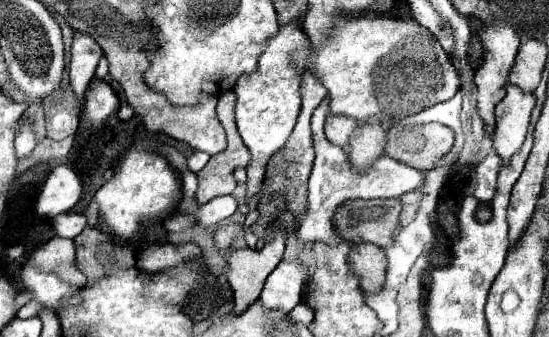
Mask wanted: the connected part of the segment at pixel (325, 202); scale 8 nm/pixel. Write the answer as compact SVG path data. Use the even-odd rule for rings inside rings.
M323 100L317 110L313 112L313 150L315 150L315 160L313 160L313 170L309 176L309 210L301 220L299 226L299 238L305 242L321 242L333 244L333 226L331 226L331 216L337 204L343 204L349 198L399 198L405 192L415 190L423 182L423 172L409 168L389 156L381 156L373 168L365 168L365 172L357 172L357 168L351 166L345 150L337 148L331 144L325 134L323 134L323 122L329 114L327 100Z

